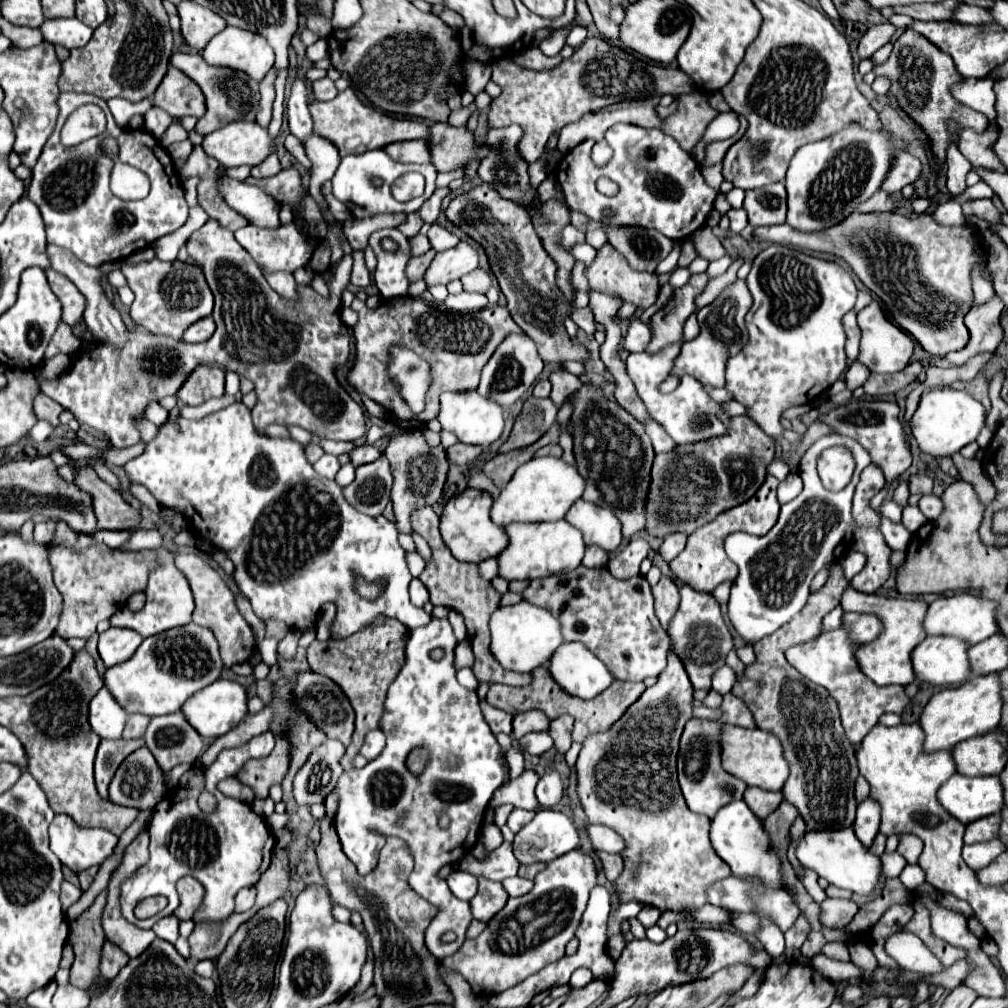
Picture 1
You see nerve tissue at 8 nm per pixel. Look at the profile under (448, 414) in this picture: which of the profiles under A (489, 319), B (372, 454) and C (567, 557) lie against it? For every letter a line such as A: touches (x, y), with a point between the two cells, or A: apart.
A: touches (451, 391)
B: apart
C: apart

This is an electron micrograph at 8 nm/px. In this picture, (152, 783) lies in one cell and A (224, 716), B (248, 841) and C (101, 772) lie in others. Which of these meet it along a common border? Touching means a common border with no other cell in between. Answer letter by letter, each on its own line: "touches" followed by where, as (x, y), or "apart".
A: apart
B: touches (162, 799)
C: touches (118, 767)

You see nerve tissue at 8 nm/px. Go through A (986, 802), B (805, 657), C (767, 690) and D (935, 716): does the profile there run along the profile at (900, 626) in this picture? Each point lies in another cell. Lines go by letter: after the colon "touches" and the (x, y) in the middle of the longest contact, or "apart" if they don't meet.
A: apart
B: touches (867, 676)
C: touches (842, 593)
D: apart

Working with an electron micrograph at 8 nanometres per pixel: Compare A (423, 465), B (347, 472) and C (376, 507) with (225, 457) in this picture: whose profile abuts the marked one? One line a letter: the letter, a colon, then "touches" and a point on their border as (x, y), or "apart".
A: touches (397, 526)
B: touches (338, 483)
C: touches (356, 507)

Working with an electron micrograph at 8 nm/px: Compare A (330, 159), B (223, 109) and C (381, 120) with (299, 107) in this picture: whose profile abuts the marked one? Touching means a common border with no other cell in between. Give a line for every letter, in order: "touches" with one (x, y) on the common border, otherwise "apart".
A: touches (307, 135)
B: apart
C: touches (311, 117)

